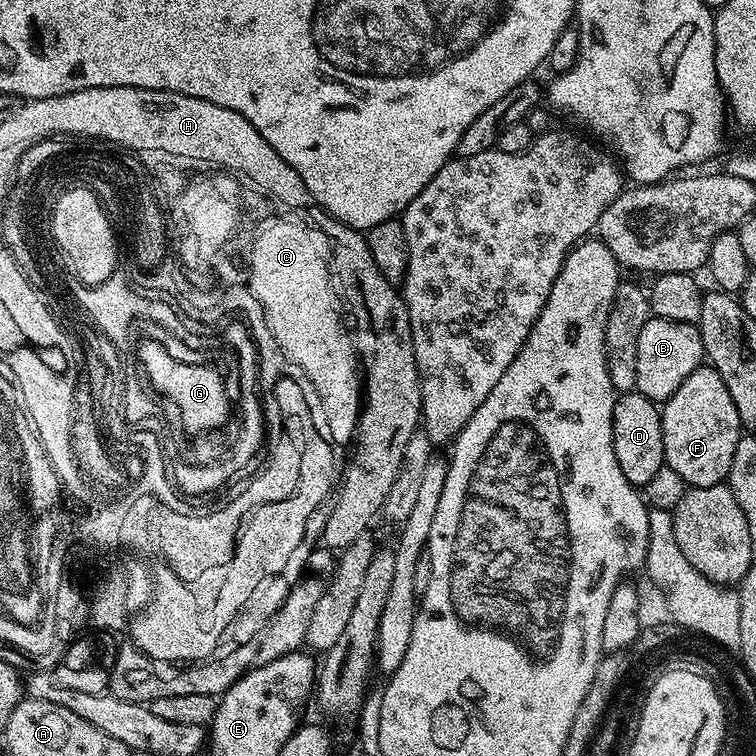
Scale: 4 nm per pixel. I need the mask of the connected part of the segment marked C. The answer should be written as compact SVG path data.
M264 224L263 230L259 231L261 241L256 241L255 245L255 271L253 273L253 283L256 292L259 293L260 299L264 300L265 307L268 309L268 324L272 324L272 332L276 332L276 336L280 336L280 344L284 344L284 348L288 348L288 352L292 352L292 356L296 356L296 360L300 360L300 364L304 364L304 369L308 371L308 376L312 376L312 380L316 380L316 391L322 398L322 406L325 407L325 422L327 424L326 432L330 437L333 445L353 443L356 435L356 426L360 422L360 410L362 407L362 376L358 371L358 357L353 341L344 333L344 324L340 321L341 305L338 303L337 297L334 295L334 281L330 275L330 249L328 247L328 239L326 234L322 234L319 228L317 232L309 232L305 228L298 228L294 224Z

